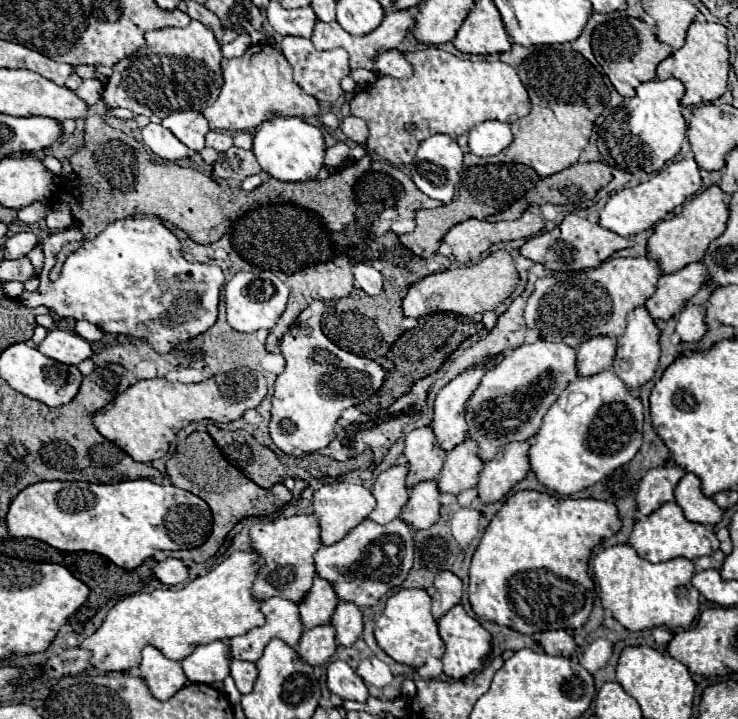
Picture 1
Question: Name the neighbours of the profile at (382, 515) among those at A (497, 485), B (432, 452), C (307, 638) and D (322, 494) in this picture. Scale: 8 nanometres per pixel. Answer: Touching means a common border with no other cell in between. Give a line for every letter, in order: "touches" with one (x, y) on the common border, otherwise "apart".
A: apart
B: touches (406, 474)
C: apart
D: touches (374, 500)

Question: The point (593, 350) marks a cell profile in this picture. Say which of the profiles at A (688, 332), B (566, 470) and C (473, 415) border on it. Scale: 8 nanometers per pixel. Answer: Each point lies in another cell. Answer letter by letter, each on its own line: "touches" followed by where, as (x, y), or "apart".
A: apart
B: touches (594, 374)
C: touches (575, 363)

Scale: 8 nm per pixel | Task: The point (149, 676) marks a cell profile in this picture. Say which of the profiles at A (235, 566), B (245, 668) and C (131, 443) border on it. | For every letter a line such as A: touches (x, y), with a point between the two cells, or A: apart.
A: touches (158, 650)
B: apart
C: apart

